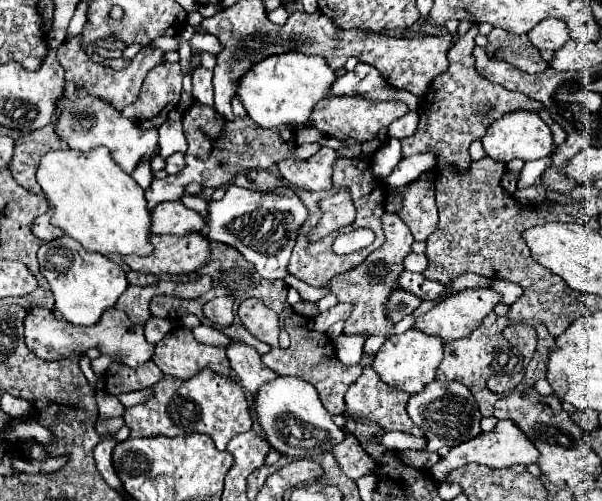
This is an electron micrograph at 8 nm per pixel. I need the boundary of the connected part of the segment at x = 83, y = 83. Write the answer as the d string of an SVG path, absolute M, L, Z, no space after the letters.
M79 35L63 41L57 49L57 59L61 63L61 67L65 69L65 81L67 81L67 97L69 99L83 99L83 97L95 97L101 101L111 103L117 111L123 111L123 107L131 105L137 101L143 79L147 77L147 71L153 69L155 65L163 63L163 51L161 49L143 49L141 53L137 53L133 57L133 63L123 69L123 71L115 71L111 67L105 67L97 61L93 61L89 57L89 53L83 47L83 41L79 39Z

